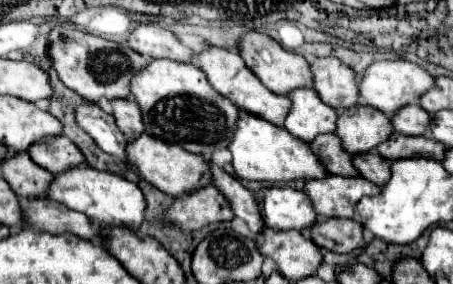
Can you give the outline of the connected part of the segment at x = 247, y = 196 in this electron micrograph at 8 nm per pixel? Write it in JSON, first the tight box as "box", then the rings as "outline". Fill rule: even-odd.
{"box":[208,162,264,242],"outline":[[[208,162],[208,168],[210,168],[210,174],[212,174],[212,186],[228,200],[234,216],[242,218],[248,224],[248,228],[252,230],[254,240],[262,242],[261,232],[264,228],[264,222],[260,218],[260,212],[256,210],[254,194],[250,190],[246,190],[236,178],[226,174],[214,162]]]}

